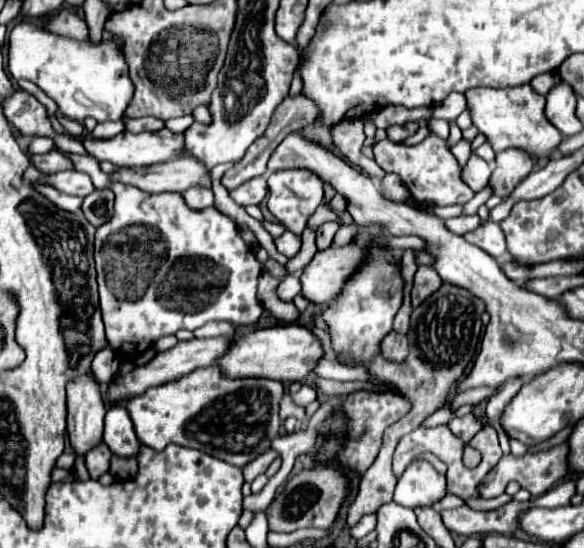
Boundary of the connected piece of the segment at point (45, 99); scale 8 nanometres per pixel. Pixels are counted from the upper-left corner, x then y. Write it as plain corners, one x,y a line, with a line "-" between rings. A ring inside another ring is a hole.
22,79
22,81
18,81
18,85
20,85
20,89
28,91
30,95
34,95
34,97
36,97
36,99
38,99
38,101
40,101
40,103
42,103
46,109
48,109
48,113
50,113
50,115
54,115
54,113
56,113
58,105
56,105
56,103
54,103
54,101
52,101
52,99
50,99
50,97
48,97
48,95
46,95
42,89
40,89
40,87
36,87
34,83
24,81
24,79

